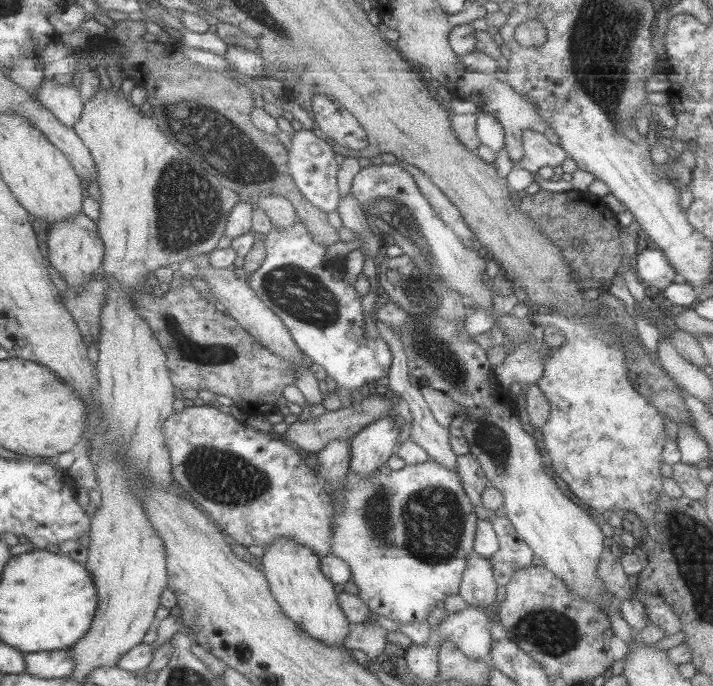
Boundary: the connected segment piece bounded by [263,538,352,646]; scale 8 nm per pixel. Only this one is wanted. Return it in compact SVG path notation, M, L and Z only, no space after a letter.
M278 538L263 558L265 575L284 610L317 640L331 646L346 646L352 624L341 605L338 588L323 570L323 558L310 546L290 538Z

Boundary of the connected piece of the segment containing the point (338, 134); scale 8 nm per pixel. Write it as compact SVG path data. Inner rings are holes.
M316 95L314 119L319 128L339 145L362 151L368 145L366 130L348 110L328 95Z

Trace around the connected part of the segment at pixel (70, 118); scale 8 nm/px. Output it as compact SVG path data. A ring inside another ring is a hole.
M54 78L46 79L39 100L65 125L76 128L82 120L85 104L77 80L72 84L60 84Z

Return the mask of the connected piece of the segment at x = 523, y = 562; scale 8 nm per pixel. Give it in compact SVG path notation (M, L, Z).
M507 516L493 517L493 530L499 541L499 550L488 559L493 567L493 578L506 587L520 569L531 566L535 553L516 533Z

